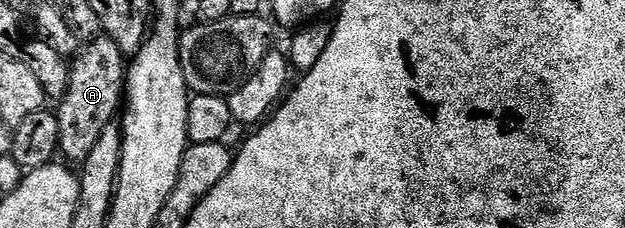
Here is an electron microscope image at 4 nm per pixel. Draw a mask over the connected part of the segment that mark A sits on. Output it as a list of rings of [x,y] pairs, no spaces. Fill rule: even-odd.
[[[101,34],[87,41],[78,58],[71,61],[68,93],[55,109],[60,127],[59,155],[65,156],[63,157],[65,161],[87,160],[90,150],[98,146],[98,138],[102,138],[104,131],[117,119],[126,96],[128,69],[126,54],[120,49],[118,42],[107,34]]]

